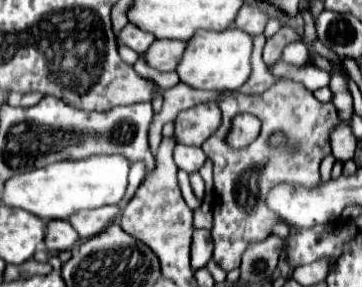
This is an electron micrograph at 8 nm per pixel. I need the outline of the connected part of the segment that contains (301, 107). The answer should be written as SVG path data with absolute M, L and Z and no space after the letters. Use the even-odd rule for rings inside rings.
M278 77L276 83L260 95L242 95L236 91L226 93L226 97L222 97L222 103L218 103L218 105L222 109L222 125L220 125L220 129L216 129L216 133L212 137L208 137L208 141L204 145L204 153L214 161L214 193L216 193L216 199L214 199L214 229L212 229L214 255L212 257L224 271L232 271L232 269L240 267L242 253L248 249L248 245L264 241L266 237L272 235L272 229L278 223L286 223L286 221L280 221L280 217L276 217L276 213L272 213L266 205L266 197L268 197L270 189L274 189L280 183L308 185L308 189L312 189L312 185L320 183L318 167L320 167L322 159L332 153L330 133L338 127L338 115L336 115L332 103L316 101L314 95L310 95L310 91L302 83L296 83L288 77ZM238 113L250 113L262 121L260 137L246 149L232 149L224 143L224 137L230 129L230 121ZM274 133L282 133L284 137L288 137L292 141L292 145L290 147L270 147L268 139Z

